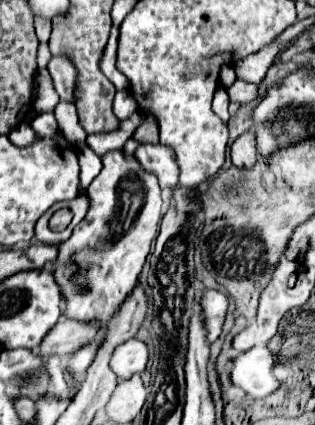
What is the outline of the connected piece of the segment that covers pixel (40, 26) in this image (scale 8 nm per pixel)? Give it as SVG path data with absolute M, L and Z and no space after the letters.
M36 18L34 20L34 26L36 26L36 34L40 38L40 48L48 48L48 36L50 36L50 24L42 18Z

